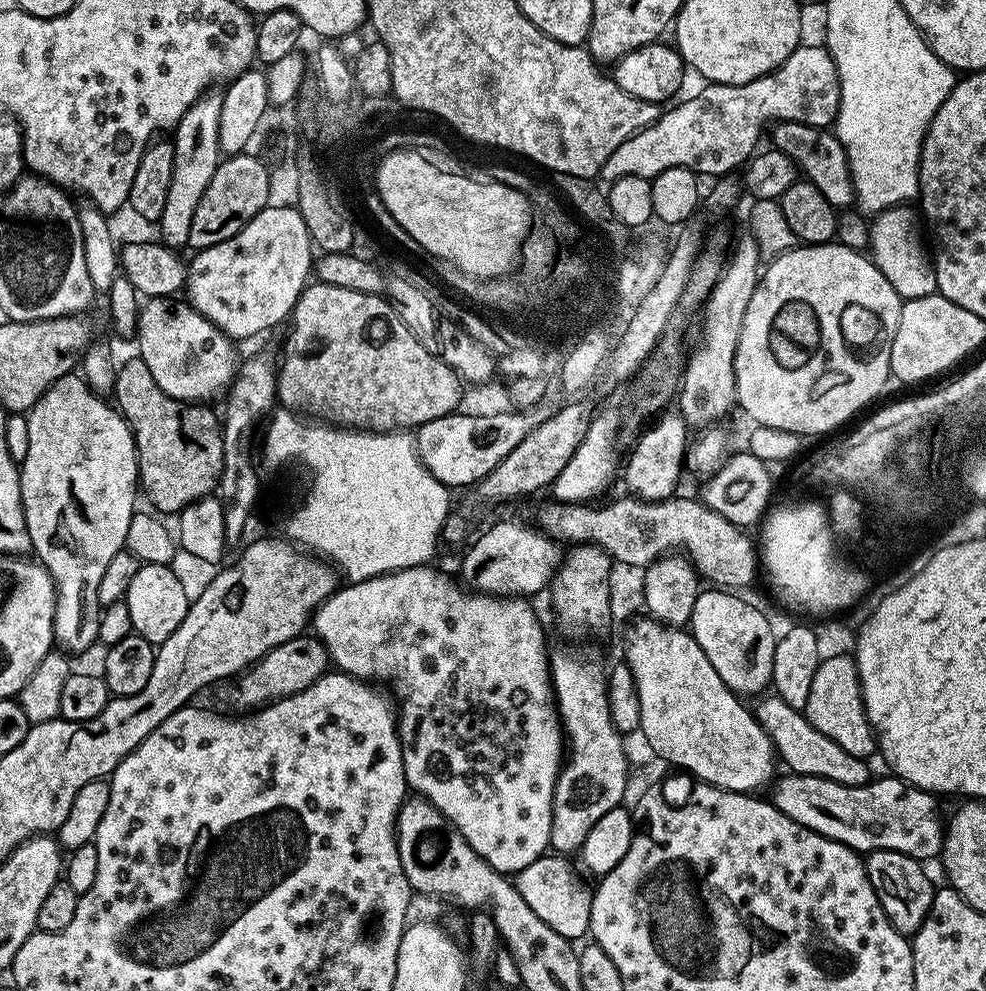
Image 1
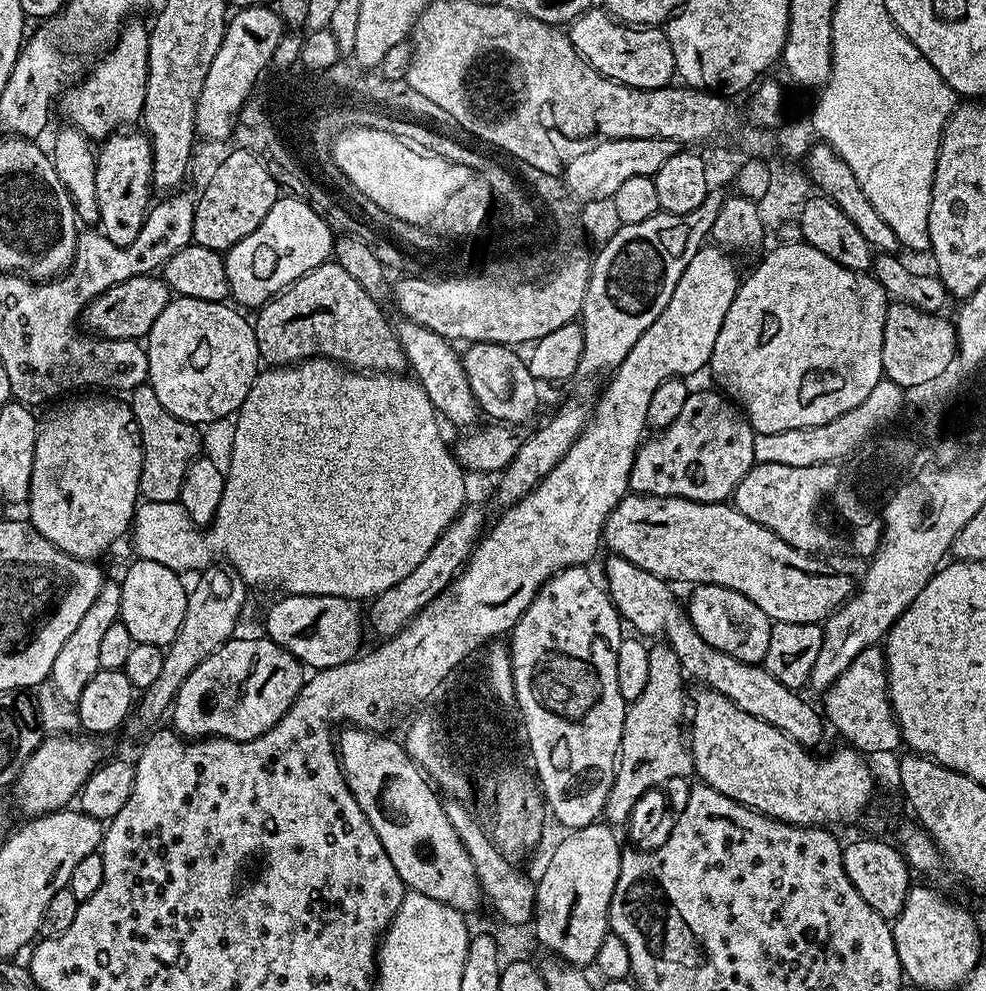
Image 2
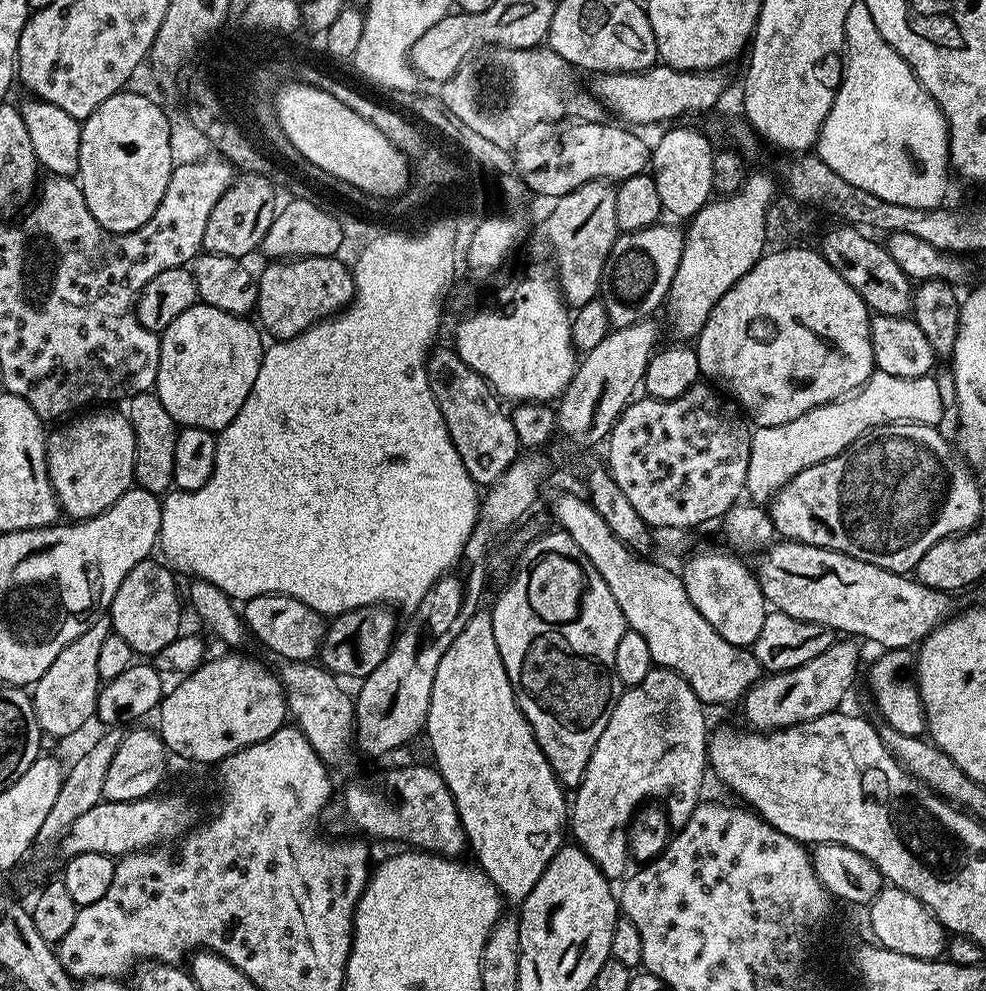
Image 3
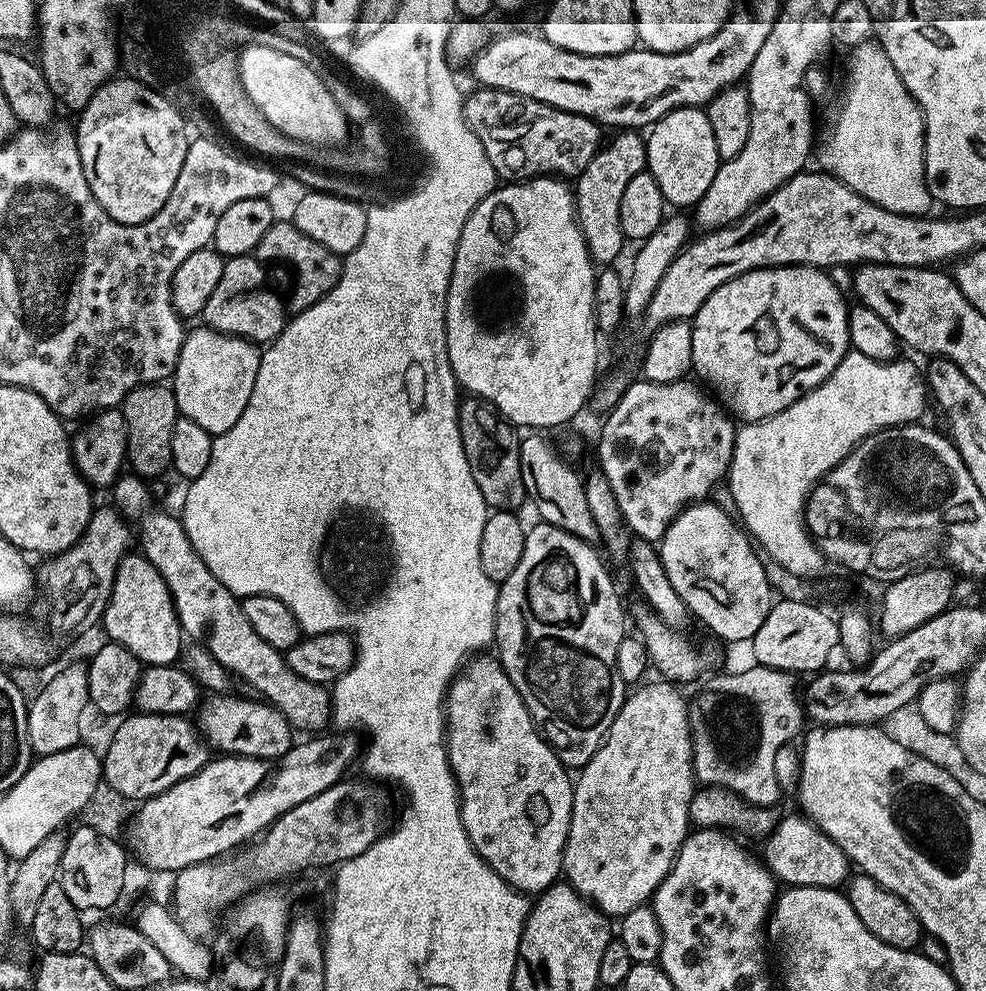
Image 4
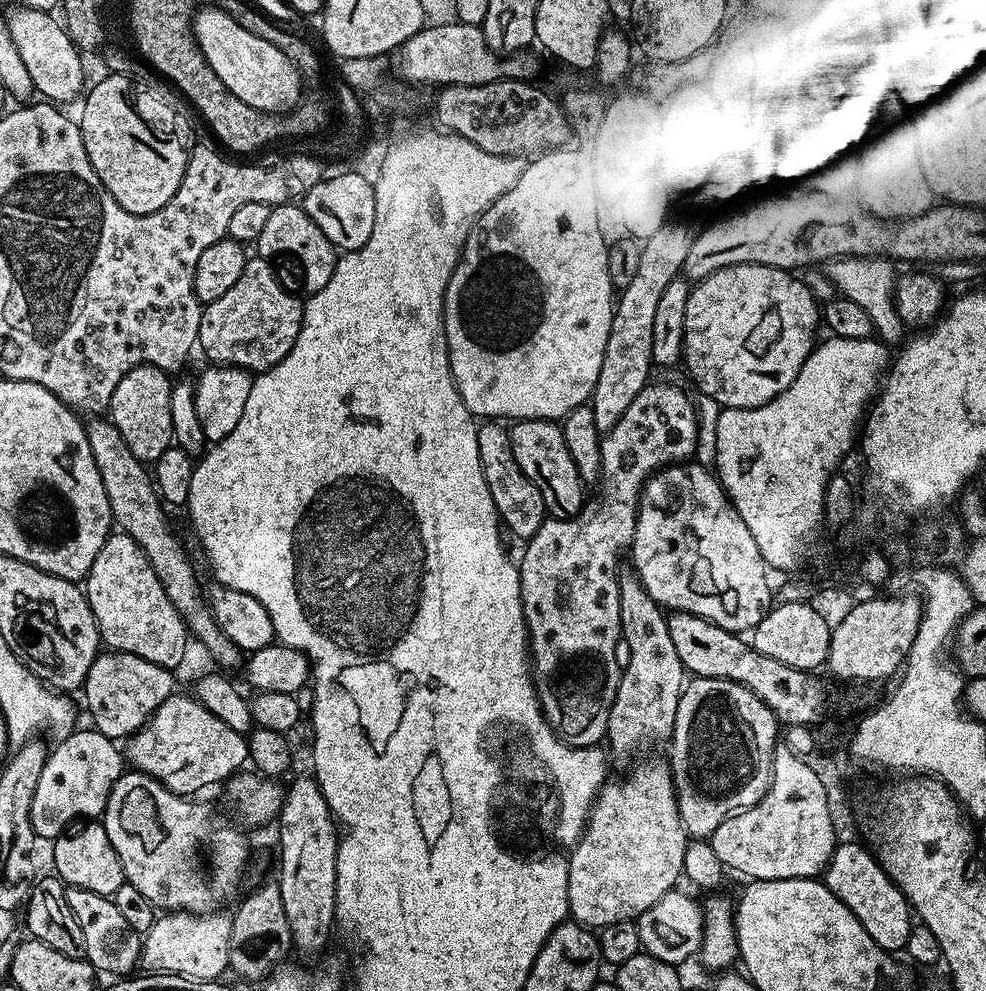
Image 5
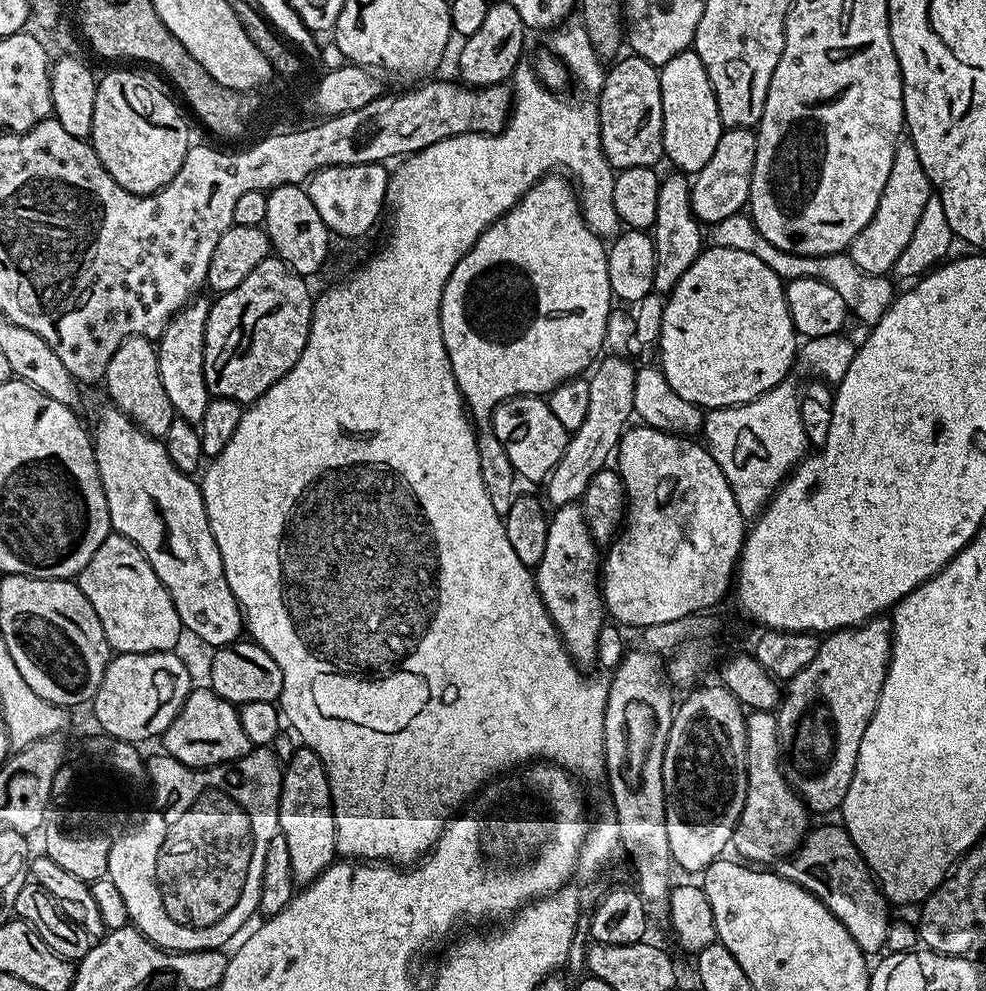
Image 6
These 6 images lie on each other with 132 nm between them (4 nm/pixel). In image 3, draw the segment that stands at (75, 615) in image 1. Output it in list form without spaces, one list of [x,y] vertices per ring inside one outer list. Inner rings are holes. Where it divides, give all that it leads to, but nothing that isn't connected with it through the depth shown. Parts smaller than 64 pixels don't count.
[[[104,406],[99,410],[85,411],[64,422],[69,424],[61,423],[56,426],[61,428],[47,433],[48,477],[60,511],[69,521],[88,520],[102,514],[133,487],[136,474],[134,430],[127,415],[114,409]]]

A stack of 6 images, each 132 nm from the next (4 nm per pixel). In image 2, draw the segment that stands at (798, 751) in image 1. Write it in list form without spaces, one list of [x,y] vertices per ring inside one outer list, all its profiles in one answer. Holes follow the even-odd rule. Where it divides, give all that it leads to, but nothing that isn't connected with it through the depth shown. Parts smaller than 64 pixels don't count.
[[[609,555],[607,559],[604,564],[605,577],[603,576],[606,591],[611,596],[617,612],[641,632],[636,631],[641,637],[656,636],[661,628],[664,631],[663,639],[674,650],[674,654],[678,654],[681,669],[691,679],[693,676],[698,682],[697,685],[712,688],[718,694],[730,698],[734,706],[782,730],[803,748],[815,749],[815,744],[820,740],[822,716],[800,697],[799,691],[782,686],[782,682],[778,682],[778,678],[771,676],[760,664],[747,664],[738,658],[730,658],[730,654],[722,650],[711,648],[698,634],[698,630],[694,630],[685,605],[676,601],[676,596],[672,593],[673,585],[669,581],[654,574],[646,574],[646,570],[634,566],[634,562],[626,562],[626,558],[621,556]]]

